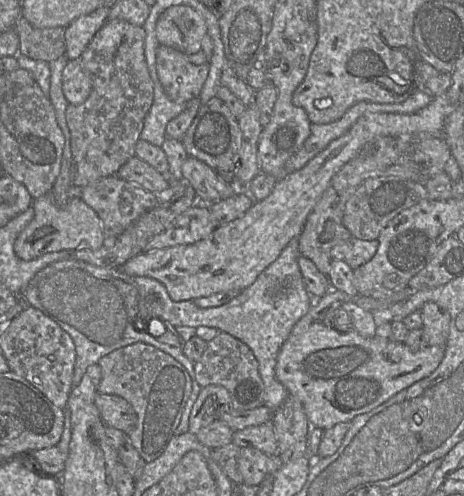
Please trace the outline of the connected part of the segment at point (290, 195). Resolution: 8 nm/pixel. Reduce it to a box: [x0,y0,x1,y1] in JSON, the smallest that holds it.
[121,94,448,301]

